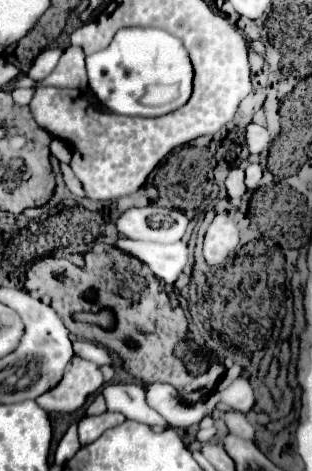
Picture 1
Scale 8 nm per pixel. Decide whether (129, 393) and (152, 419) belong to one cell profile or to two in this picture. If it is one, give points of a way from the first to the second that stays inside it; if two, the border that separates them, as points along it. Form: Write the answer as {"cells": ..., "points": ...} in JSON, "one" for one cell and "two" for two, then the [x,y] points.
{"cells":"one","points":[[139,405]]}

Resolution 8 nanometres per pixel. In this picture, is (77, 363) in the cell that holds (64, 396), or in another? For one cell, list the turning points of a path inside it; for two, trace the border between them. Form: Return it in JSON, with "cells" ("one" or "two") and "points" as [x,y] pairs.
{"cells":"one","points":[[78,382]]}

